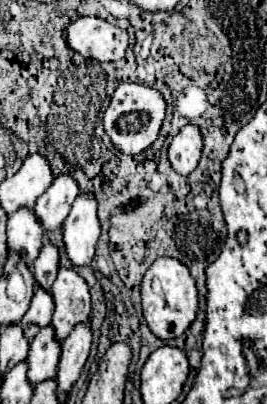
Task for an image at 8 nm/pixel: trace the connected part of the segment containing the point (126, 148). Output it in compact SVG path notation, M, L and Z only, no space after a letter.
M120 84L110 98L110 106L104 112L102 124L116 150L120 150L122 154L138 154L156 140L164 114L166 102L158 90L144 84Z

